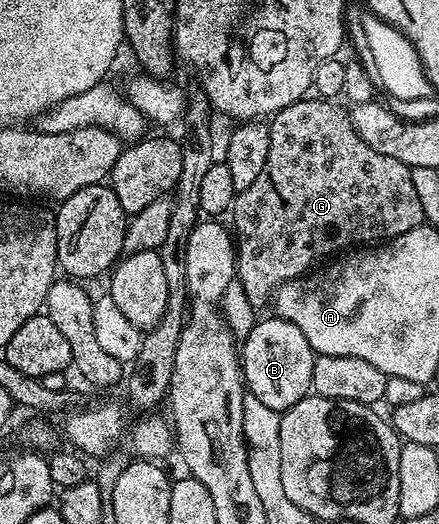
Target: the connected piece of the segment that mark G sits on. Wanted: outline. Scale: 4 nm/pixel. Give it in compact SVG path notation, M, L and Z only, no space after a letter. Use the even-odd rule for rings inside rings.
M307 96L273 115L268 122L268 164L256 184L238 191L235 197L232 230L236 235L236 281L256 308L262 308L265 302L267 305L284 283L313 271L321 258L329 259L345 251L346 245L354 248L359 244L378 244L423 225L411 167L376 152L376 148L368 148L356 128L352 128L349 113L338 105L334 100Z

